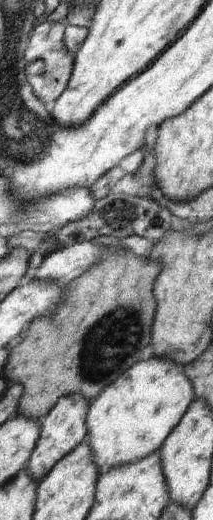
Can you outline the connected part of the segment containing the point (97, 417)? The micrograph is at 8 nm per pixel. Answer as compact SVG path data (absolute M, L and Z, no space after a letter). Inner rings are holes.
M150 355L147 360L127 369L111 386L105 387L90 402L87 415L87 441L93 447L99 471L107 472L114 466L146 458L158 450L194 397L190 384L178 371L176 362L164 356Z

